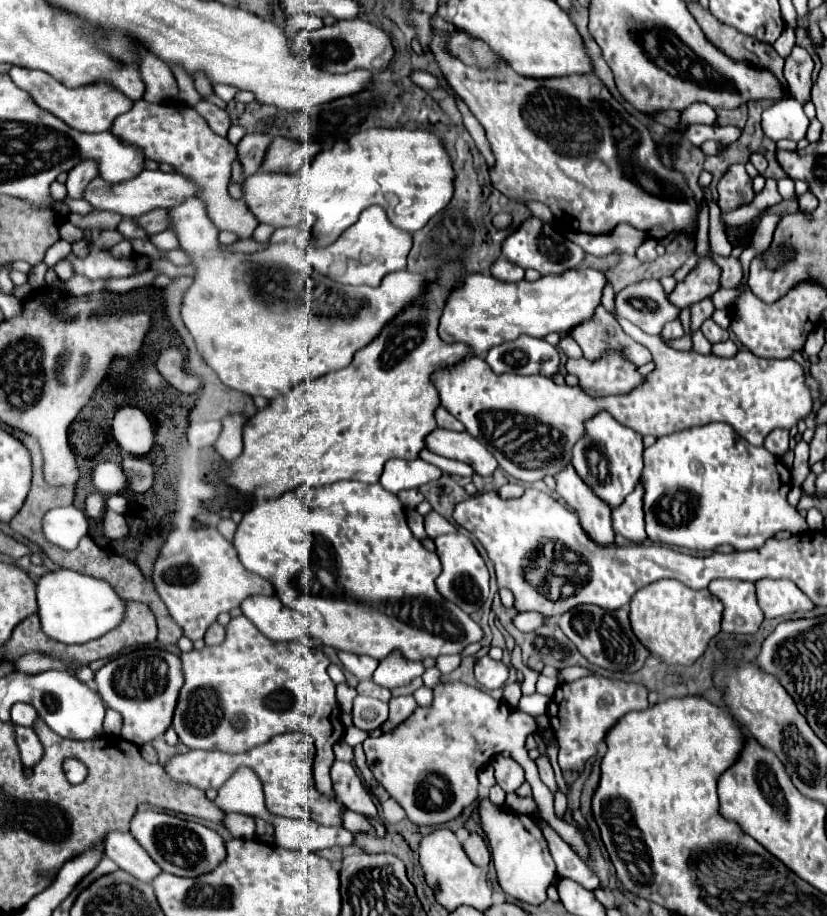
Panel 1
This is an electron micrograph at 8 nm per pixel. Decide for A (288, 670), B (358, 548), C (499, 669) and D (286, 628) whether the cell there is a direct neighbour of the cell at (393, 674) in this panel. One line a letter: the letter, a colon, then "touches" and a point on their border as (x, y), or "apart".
A: apart
B: touches (402, 658)
C: apart
D: apart

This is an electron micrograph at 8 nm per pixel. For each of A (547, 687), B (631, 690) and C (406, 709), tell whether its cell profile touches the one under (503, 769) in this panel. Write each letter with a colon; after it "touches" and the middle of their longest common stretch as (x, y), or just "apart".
A: apart
B: apart
C: apart

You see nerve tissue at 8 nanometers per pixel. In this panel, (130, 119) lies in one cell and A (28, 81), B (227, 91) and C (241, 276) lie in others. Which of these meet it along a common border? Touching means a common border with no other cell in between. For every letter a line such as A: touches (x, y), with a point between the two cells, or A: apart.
A: touches (120, 115)
B: apart
C: touches (207, 214)

